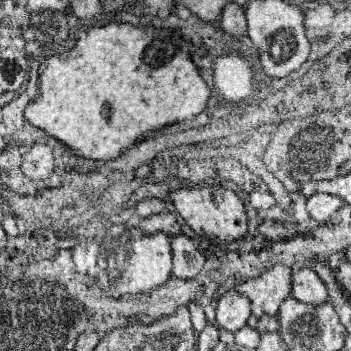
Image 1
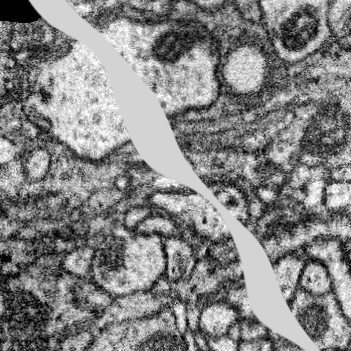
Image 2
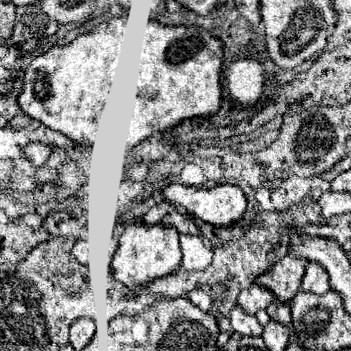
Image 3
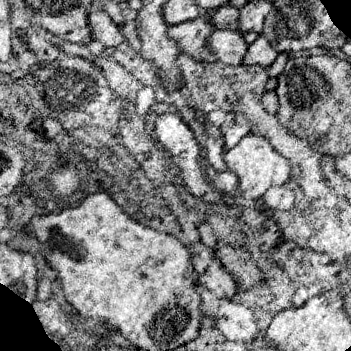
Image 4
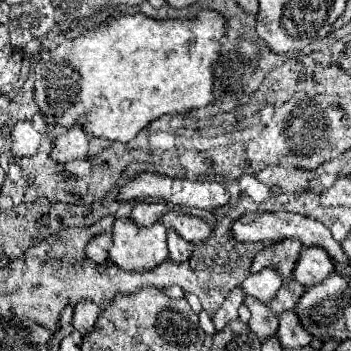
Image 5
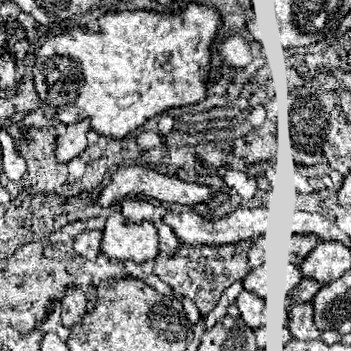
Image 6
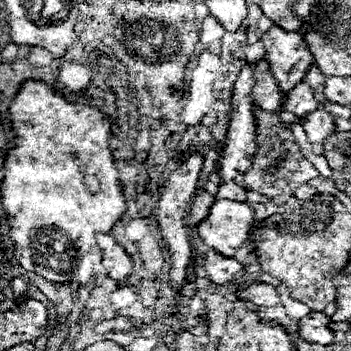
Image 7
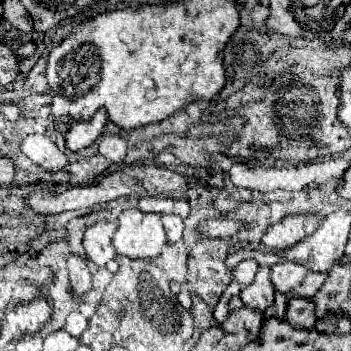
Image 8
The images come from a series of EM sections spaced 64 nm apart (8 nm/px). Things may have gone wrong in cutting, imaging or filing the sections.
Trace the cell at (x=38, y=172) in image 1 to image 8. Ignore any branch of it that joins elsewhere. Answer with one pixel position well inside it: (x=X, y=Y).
(x=83, y=134)

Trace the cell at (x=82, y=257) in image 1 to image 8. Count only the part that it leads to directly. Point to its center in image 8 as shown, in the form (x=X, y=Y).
(x=99, y=239)

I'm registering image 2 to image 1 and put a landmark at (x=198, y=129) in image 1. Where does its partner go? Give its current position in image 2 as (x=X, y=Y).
(x=208, y=122)

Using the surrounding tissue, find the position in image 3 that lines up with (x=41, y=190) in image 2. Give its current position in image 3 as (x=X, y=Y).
(x=38, y=183)

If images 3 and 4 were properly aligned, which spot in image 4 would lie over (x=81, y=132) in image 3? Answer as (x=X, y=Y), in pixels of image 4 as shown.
(x=187, y=265)

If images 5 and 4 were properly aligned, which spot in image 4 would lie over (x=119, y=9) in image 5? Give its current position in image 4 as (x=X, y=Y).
(x=70, y=316)

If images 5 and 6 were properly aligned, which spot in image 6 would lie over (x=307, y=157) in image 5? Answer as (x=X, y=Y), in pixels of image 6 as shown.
(x=313, y=157)

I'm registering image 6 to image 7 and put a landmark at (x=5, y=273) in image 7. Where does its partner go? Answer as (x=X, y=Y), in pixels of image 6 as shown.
(x=29, y=34)

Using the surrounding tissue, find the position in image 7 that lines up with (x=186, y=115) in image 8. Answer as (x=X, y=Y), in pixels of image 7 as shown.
(x=119, y=151)

